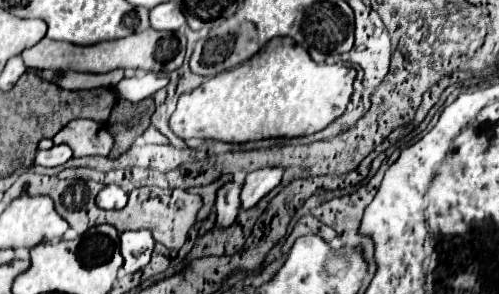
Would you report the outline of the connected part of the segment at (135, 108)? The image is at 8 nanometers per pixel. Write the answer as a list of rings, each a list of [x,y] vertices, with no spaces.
[[[146,97],[138,103],[118,101],[106,121],[106,129],[114,137],[114,147],[110,151],[110,159],[120,157],[124,151],[130,149],[132,141],[146,131],[150,125],[150,115],[154,113],[152,97]]]

